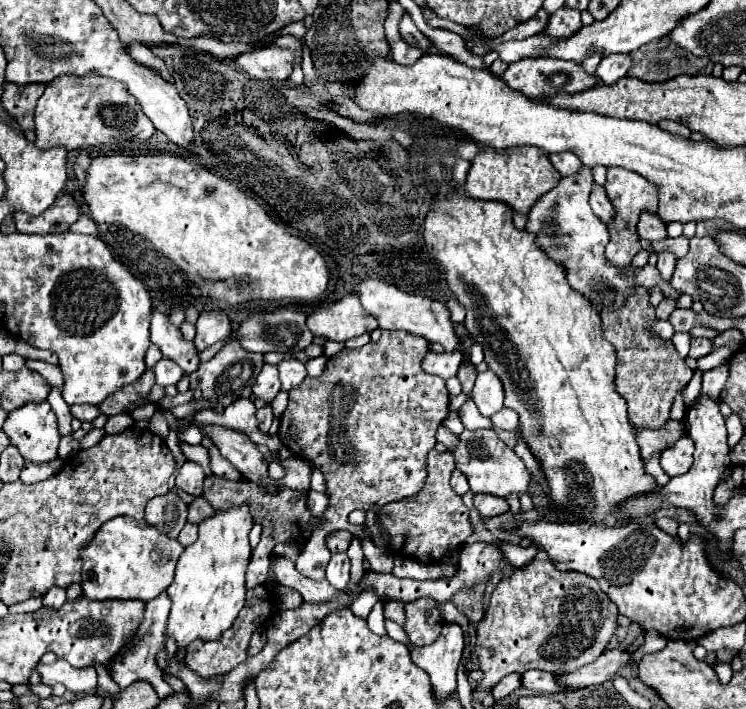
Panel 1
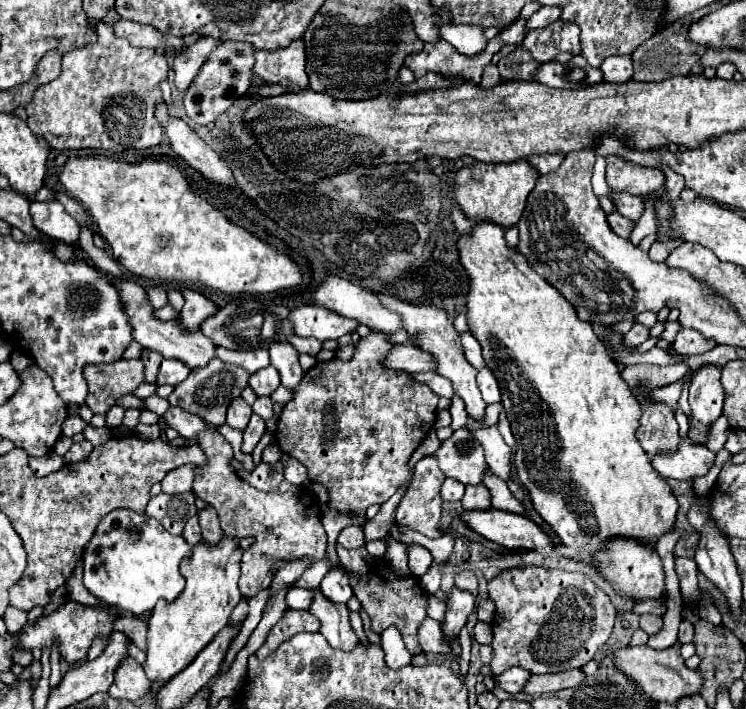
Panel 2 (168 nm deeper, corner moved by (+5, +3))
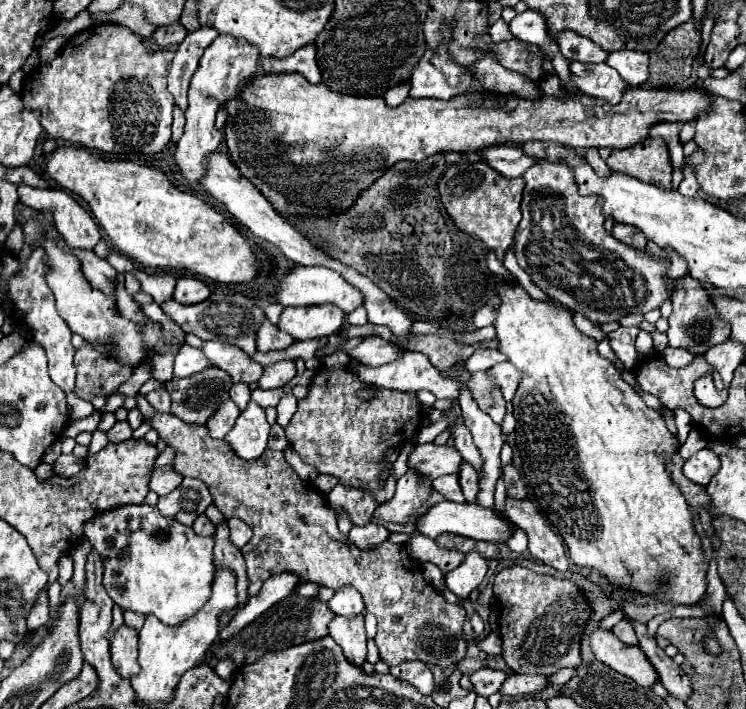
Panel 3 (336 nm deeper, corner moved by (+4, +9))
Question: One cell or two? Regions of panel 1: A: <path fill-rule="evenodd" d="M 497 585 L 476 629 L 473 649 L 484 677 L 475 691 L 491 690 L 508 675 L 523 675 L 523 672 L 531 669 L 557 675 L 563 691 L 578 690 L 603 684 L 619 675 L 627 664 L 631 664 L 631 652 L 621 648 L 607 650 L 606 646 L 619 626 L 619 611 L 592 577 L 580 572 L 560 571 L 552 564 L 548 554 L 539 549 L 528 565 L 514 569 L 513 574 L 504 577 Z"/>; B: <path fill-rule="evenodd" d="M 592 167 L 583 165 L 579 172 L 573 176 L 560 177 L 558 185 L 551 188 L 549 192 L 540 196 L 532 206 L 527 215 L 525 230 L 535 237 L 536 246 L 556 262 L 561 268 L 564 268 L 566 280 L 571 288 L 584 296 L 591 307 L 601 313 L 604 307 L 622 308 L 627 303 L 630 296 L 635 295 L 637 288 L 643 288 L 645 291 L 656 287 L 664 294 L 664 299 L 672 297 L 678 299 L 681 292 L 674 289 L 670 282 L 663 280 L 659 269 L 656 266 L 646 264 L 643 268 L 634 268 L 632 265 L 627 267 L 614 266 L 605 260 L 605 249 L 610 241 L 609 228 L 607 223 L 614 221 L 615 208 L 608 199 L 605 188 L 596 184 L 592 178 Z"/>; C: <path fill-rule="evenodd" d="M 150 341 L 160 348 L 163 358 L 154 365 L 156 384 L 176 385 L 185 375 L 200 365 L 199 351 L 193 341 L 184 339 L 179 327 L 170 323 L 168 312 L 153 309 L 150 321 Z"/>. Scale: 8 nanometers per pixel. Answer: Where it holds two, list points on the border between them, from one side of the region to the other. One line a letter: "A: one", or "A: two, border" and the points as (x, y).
A: two, border (606, 648), (593, 661), (581, 665), (574, 671), (557, 675)
B: two, border (594, 182), (588, 196), (588, 202), (591, 209), (606, 223)
C: two, border (163, 357), (172, 359), (185, 372)

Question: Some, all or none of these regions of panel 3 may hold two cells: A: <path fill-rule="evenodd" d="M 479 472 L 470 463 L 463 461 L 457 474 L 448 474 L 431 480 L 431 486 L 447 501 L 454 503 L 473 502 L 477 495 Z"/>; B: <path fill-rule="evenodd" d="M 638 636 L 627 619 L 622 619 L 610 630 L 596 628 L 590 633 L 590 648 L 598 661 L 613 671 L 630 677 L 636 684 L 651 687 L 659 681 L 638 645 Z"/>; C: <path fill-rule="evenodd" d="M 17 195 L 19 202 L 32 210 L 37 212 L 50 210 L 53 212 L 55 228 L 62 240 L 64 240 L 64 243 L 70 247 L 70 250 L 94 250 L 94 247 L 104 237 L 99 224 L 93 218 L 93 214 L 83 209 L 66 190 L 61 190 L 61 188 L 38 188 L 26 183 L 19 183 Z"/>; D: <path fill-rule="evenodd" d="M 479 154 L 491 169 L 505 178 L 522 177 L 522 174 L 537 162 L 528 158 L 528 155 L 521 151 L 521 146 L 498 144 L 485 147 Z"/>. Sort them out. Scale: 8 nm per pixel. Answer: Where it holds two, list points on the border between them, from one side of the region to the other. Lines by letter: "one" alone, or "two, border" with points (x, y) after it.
A: two, border (457, 474), (459, 487), (466, 501)
B: two, border (610, 629), (626, 644), (636, 645)
C: one
D: one

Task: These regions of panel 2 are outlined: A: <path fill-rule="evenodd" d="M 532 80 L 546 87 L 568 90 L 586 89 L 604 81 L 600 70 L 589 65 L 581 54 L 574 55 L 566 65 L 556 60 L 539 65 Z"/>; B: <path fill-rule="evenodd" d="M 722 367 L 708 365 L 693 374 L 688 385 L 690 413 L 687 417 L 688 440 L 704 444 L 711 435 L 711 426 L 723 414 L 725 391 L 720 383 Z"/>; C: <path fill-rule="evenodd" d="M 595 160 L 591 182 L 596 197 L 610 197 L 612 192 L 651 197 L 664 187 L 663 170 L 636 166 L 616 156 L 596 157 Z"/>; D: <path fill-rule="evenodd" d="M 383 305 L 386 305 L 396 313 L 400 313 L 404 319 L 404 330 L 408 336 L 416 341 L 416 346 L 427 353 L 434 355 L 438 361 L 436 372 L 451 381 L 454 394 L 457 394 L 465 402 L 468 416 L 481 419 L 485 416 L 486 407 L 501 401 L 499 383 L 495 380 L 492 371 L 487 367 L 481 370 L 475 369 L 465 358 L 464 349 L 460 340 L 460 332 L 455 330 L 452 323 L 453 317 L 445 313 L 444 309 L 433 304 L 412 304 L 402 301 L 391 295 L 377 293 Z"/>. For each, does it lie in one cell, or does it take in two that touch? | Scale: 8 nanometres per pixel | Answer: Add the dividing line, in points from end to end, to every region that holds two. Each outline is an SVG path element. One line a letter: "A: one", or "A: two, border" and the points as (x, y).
A: one
B: one
C: two, border (607, 158), (605, 182), (613, 191)
D: two, border (478, 370), (475, 375), (475, 382), (479, 395), (487, 405)

